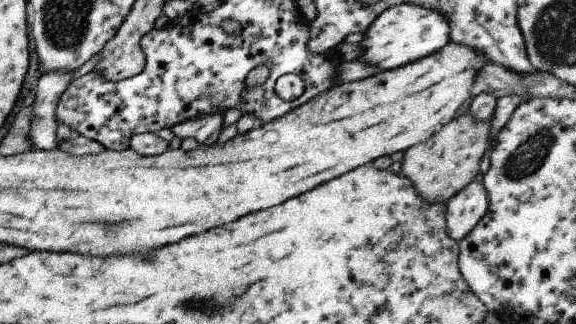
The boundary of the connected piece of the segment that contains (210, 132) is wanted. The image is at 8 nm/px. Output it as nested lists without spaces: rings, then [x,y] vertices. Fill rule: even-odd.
[[[220,112],[204,115],[191,115],[188,119],[181,122],[175,122],[170,127],[174,136],[180,138],[193,138],[199,144],[213,144],[217,140],[217,134],[222,128],[222,116]]]

